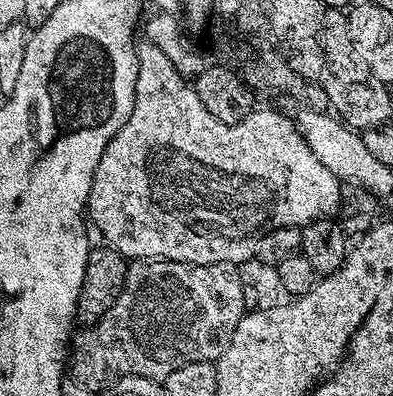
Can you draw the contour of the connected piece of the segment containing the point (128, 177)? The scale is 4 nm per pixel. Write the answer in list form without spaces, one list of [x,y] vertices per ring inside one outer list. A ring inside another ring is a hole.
[[[142,40],[137,45],[137,82],[135,83],[135,107],[131,107],[131,115],[127,119],[127,123],[123,123],[123,127],[119,127],[119,131],[115,131],[115,135],[111,139],[111,143],[107,143],[107,147],[103,151],[103,159],[99,159],[99,167],[95,167],[93,172],[93,182],[91,183],[91,195],[87,206],[87,217],[91,222],[92,228],[105,236],[104,244],[110,249],[119,251],[121,256],[126,259],[144,259],[146,261],[178,261],[179,263],[191,263],[192,265],[210,265],[211,263],[231,263],[232,265],[240,266],[241,261],[254,260],[257,257],[257,244],[261,242],[262,237],[266,233],[270,233],[273,229],[279,227],[300,227],[311,223],[320,217],[333,217],[341,208],[341,190],[342,182],[337,180],[335,174],[327,171],[327,167],[323,167],[323,163],[319,163],[319,159],[315,159],[315,155],[311,151],[311,147],[307,147],[304,137],[297,130],[296,124],[292,120],[289,121],[285,117],[280,117],[277,113],[272,113],[269,109],[258,108],[256,111],[244,117],[239,123],[228,125],[219,119],[215,119],[215,115],[211,115],[211,111],[207,111],[207,107],[203,107],[203,103],[199,99],[199,95],[193,90],[192,84],[186,78],[182,77],[177,68],[171,63],[171,59],[167,59],[167,55],[163,55],[163,51],[159,51],[159,47],[155,47],[155,43],[147,40]]]

